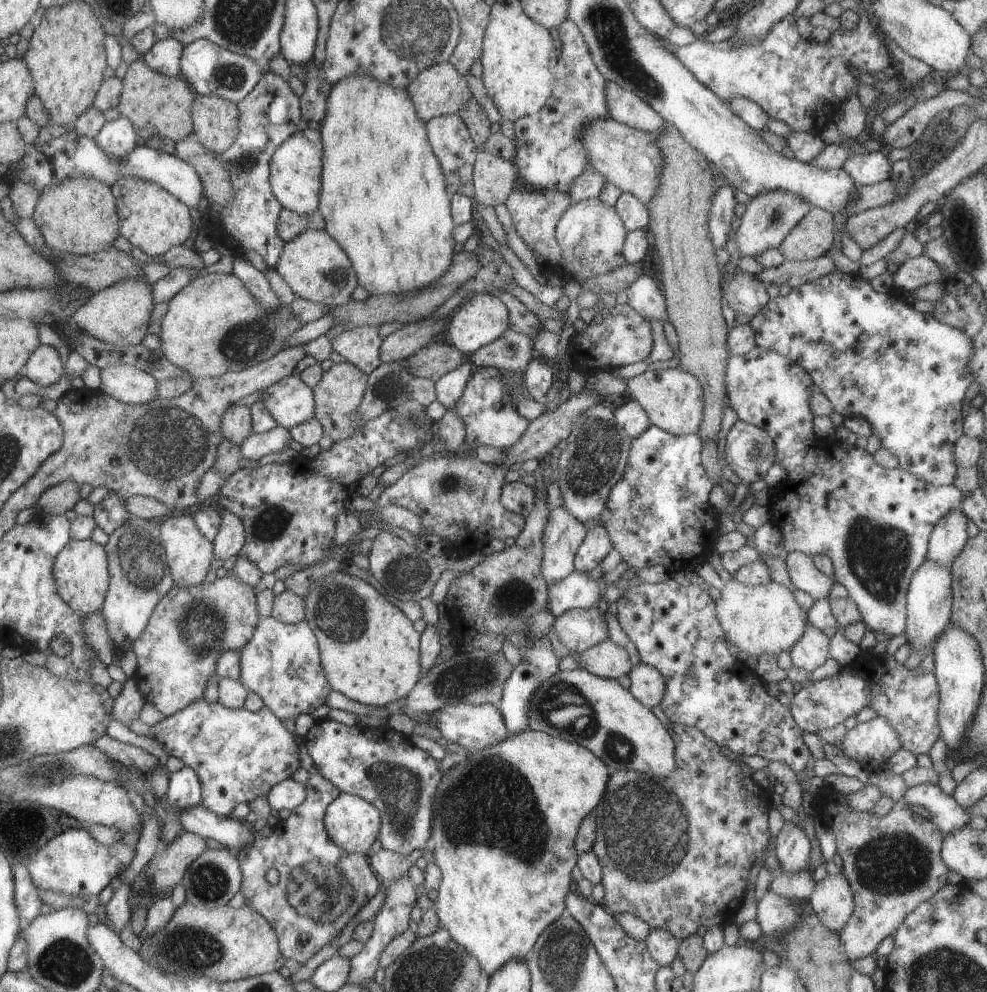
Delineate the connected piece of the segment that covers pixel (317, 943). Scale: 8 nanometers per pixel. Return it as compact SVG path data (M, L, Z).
M298 735L295 737L300 748L300 766L306 768L309 774L308 782L304 784L306 800L294 807L287 819L280 820L274 826L270 838L257 832L254 842L239 851L238 860L242 870L240 892L245 897L245 904L268 920L276 931L280 952L286 960L293 959L302 965L344 930L344 926L356 916L356 912L360 912L360 908L364 908L366 902L382 890L382 882L373 871L367 855L346 852L328 836L324 820L326 809L341 792L316 768L304 738Z

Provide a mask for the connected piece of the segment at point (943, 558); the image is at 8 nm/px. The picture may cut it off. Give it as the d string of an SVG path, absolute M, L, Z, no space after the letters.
M951 510L939 518L929 540L926 560L932 560L936 564L946 566L948 570L953 570L956 556L962 552L964 545L971 537L968 534L968 520L964 511Z

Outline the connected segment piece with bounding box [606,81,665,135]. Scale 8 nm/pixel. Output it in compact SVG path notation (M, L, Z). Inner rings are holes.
M612 81L606 82L606 106L609 116L622 124L655 135L664 130L665 120L652 110L652 106L648 106L635 92L628 92Z

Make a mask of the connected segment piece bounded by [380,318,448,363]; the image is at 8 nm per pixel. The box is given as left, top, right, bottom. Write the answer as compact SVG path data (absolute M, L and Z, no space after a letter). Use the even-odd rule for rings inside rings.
M440 318L436 322L422 319L415 323L408 323L408 326L392 332L383 339L384 342L380 347L381 362L388 363L400 358L409 358L445 329L447 319Z

